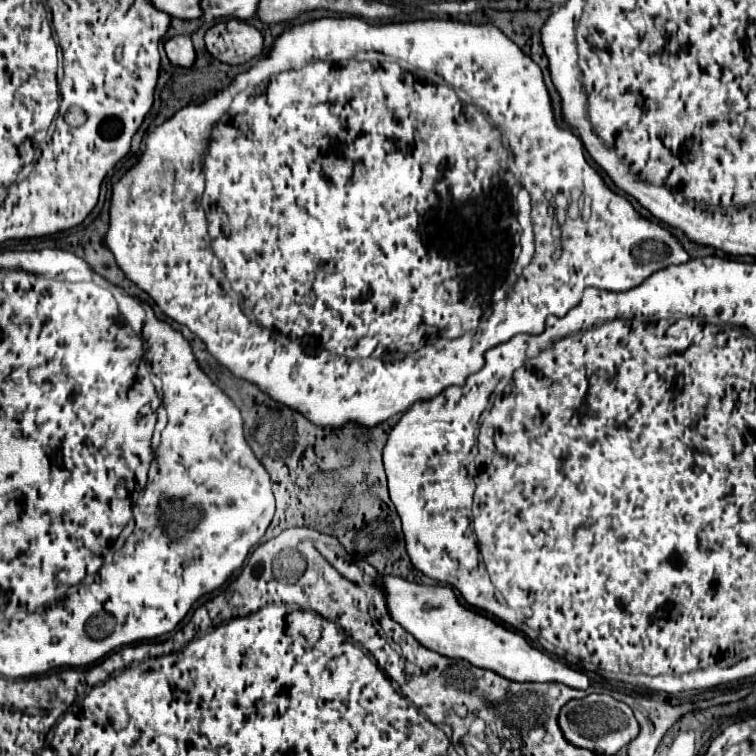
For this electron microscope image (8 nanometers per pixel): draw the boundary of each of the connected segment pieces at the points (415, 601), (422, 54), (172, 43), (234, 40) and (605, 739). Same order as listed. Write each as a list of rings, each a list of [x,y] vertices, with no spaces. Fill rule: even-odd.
[[[385,577],[387,607],[391,617],[401,623],[423,647],[445,657],[467,659],[475,667],[495,671],[497,675],[519,683],[563,683],[573,689],[587,689],[589,677],[569,665],[551,659],[547,653],[531,647],[527,639],[509,631],[505,625],[457,605],[457,597],[449,587],[425,587],[409,583],[401,577]]]
[[[323,17],[323,19],[311,19],[311,21],[305,21],[305,23],[296,23],[296,24],[293,24],[293,25],[292,25],[292,26],[291,26],[291,27],[289,27],[289,29],[285,29],[285,31],[283,31],[283,33],[281,33],[281,35],[277,35],[277,39],[275,39],[275,43],[274,43],[274,45],[273,45],[273,47],[272,47],[272,49],[271,49],[271,50],[270,50],[270,52],[269,52],[269,53],[268,53],[268,55],[267,55],[267,57],[265,57],[265,56],[264,56],[264,55],[263,55],[263,56],[261,56],[261,57],[260,57],[260,58],[259,58],[259,59],[257,59],[257,60],[256,60],[256,61],[255,61],[255,62],[254,62],[254,63],[253,63],[253,66],[252,66],[252,67],[251,67],[251,69],[249,69],[249,70],[248,70],[248,71],[245,71],[245,72],[243,72],[243,73],[239,73],[239,75],[237,75],[237,77],[235,77],[235,79],[233,79],[233,83],[231,83],[231,85],[229,85],[229,87],[227,87],[227,89],[223,89],[223,90],[222,90],[222,91],[219,91],[219,93],[217,93],[217,95],[213,95],[213,97],[210,97],[210,98],[209,98],[209,99],[206,99],[206,100],[205,100],[205,101],[203,101],[203,103],[201,103],[201,105],[187,105],[187,107],[183,107],[183,108],[182,108],[182,109],[181,109],[181,110],[179,110],[179,111],[177,111],[177,113],[175,113],[175,115],[173,115],[173,117],[171,117],[171,119],[167,119],[167,121],[165,121],[165,123],[163,123],[163,125],[159,125],[159,127],[155,127],[155,129],[153,129],[153,131],[151,131],[151,133],[149,133],[149,135],[147,135],[147,143],[145,143],[145,145],[147,145],[147,147],[145,147],[145,151],[143,151],[143,153],[141,153],[141,155],[139,155],[139,159],[137,159],[137,163],[135,163],[135,165],[133,165],[133,167],[131,167],[131,169],[129,169],[129,171],[127,171],[127,173],[125,173],[125,175],[123,175],[123,177],[121,177],[121,179],[119,179],[119,181],[117,181],[117,183],[113,183],[113,189],[111,189],[111,209],[109,209],[109,231],[107,231],[107,235],[105,235],[105,243],[107,243],[107,247],[109,247],[109,249],[111,249],[111,253],[113,253],[113,255],[115,255],[115,263],[117,263],[117,265],[119,265],[119,269],[121,269],[121,271],[123,271],[123,273],[125,273],[125,277],[127,277],[127,279],[129,279],[129,281],[131,281],[131,283],[135,283],[135,285],[137,285],[137,287],[139,287],[139,289],[143,289],[143,291],[145,291],[145,293],[149,293],[149,295],[151,295],[151,297],[153,297],[153,301],[155,301],[155,303],[157,303],[157,307],[159,307],[159,309],[161,309],[161,313],[163,313],[163,315],[167,315],[167,317],[169,317],[169,319],[173,319],[173,321],[175,321],[175,323],[179,323],[179,325],[185,325],[185,327],[187,327],[187,329],[189,329],[189,331],[191,331],[191,333],[194,333],[194,334],[195,334],[195,335],[196,335],[196,336],[197,336],[197,337],[199,337],[199,339],[201,339],[201,341],[203,341],[203,343],[205,343],[205,345],[207,345],[207,349],[209,349],[209,353],[211,353],[211,355],[213,355],[213,357],[215,357],[215,359],[217,359],[217,361],[219,361],[219,363],[221,363],[221,365],[225,365],[225,367],[227,367],[227,369],[229,369],[229,371],[231,371],[231,373],[233,373],[233,375],[237,375],[237,377],[241,377],[241,379],[245,379],[245,381],[249,381],[249,383],[253,383],[253,385],[257,385],[257,387],[259,387],[259,389],[261,389],[261,391],[263,391],[263,393],[267,393],[267,395],[269,395],[269,397],[273,397],[273,399],[275,399],[275,401],[283,401],[283,405],[289,405],[289,407],[293,407],[293,409],[297,409],[297,411],[301,411],[301,413],[303,413],[303,415],[305,415],[305,417],[309,417],[309,421],[313,421],[313,425],[321,425],[321,427],[325,427],[325,429],[327,429],[327,427],[333,427],[333,429],[341,429],[341,427],[345,427],[345,425],[349,425],[349,423],[355,423],[355,425],[359,425],[359,427],[365,427],[365,429],[367,429],[367,427],[375,427],[375,425],[379,425],[379,423],[383,423],[383,421],[387,421],[387,419],[389,419],[389,417],[393,417],[393,415],[397,415],[397,413],[405,413],[405,411],[407,411],[407,409],[411,409],[411,407],[413,407],[413,403],[417,403],[417,401],[429,401],[429,399],[433,399],[433,397],[435,397],[435,395],[439,395],[439,393],[441,393],[441,391],[443,391],[443,389],[447,389],[447,387],[451,387],[451,385],[465,385],[465,379],[467,379],[467,377],[469,377],[469,375],[471,375],[471,373],[477,373],[477,371],[479,371],[479,369],[481,369],[481,367],[483,367],[483,363],[485,363],[485,351],[487,351],[487,349],[491,349],[491,347],[495,347],[495,345],[499,345],[499,343],[505,343],[505,341],[507,341],[507,339],[509,339],[509,337],[511,337],[511,335],[515,335],[515,333],[527,333],[527,335],[539,335],[539,333],[541,333],[541,331],[543,331],[543,329],[545,329],[545,319],[547,319],[547,317],[549,317],[549,315],[557,315],[557,317],[563,317],[563,315],[565,315],[565,313],[567,313],[567,311],[569,311],[569,309],[573,309],[573,307],[575,307],[575,305],[577,305],[577,303],[579,303],[579,301],[581,301],[581,297],[583,297],[583,289],[585,289],[585,287],[597,287],[597,289],[605,289],[605,291],[629,291],[629,289],[633,289],[633,287],[637,287],[637,285],[641,285],[641,283],[643,283],[643,281],[645,281],[645,279],[647,279],[647,277],[649,277],[649,275],[651,275],[651,273],[655,273],[655,271],[659,271],[659,269],[663,269],[663,267],[667,267],[667,265],[681,265],[681,263],[685,263],[685,261],[689,261],[689,255],[687,255],[687,253],[685,253],[685,249],[683,249],[683,247],[681,247],[681,245],[679,245],[679,241],[677,241],[677,239],[675,239],[675,237],[673,237],[673,235],[671,235],[671,233],[669,233],[669,231],[667,231],[667,229],[663,229],[663,227],[661,227],[661,225],[657,225],[657,223],[651,223],[651,221],[647,221],[647,219],[643,219],[643,217],[641,217],[641,215],[639,215],[639,213],[637,213],[637,211],[635,211],[635,209],[633,209],[633,205],[631,205],[631,203],[629,203],[629,201],[627,201],[627,199],[625,199],[625,197],[621,197],[621,195],[617,195],[617,193],[611,193],[611,191],[609,191],[609,187],[607,187],[607,185],[605,185],[605,183],[603,183],[603,181],[601,181],[601,175],[599,175],[599,173],[597,173],[597,171],[595,171],[595,169],[593,169],[593,167],[591,167],[591,165],[589,165],[589,163],[587,163],[587,161],[585,161],[585,153],[583,153],[583,143],[581,143],[581,139],[579,139],[579,137],[577,137],[577,135],[573,135],[573,133],[571,133],[571,129],[565,129],[565,127],[559,127],[559,125],[557,125],[557,121],[555,121],[555,117],[553,117],[553,109],[551,109],[551,99],[549,99],[549,93],[547,93],[547,87],[545,87],[545,83],[543,83],[543,73],[541,73],[541,69],[539,69],[539,65],[537,65],[537,63],[535,63],[535,61],[533,61],[533,59],[531,59],[531,57],[527,57],[527,55],[525,55],[525,53],[523,53],[523,51],[521,51],[521,49],[519,49],[519,47],[517,47],[517,45],[515,45],[515,43],[513,43],[513,41],[511,41],[511,39],[509,39],[509,37],[507,37],[507,35],[505,35],[505,33],[503,33],[503,31],[499,31],[499,29],[497,29],[497,27],[493,27],[493,25],[489,25],[489,23],[485,23],[485,25],[473,25],[473,23],[461,23],[461,21],[445,21],[445,19],[425,19],[425,21],[403,21],[403,23],[385,23],[385,25],[369,25],[369,23],[367,23],[367,22],[366,22],[366,21],[365,21],[365,20],[364,20],[364,19],[363,19],[363,18],[361,18],[361,19],[359,19],[359,18],[333,18],[333,17]],[[455,89],[461,89],[461,91],[463,91],[463,93],[467,93],[467,95],[469,95],[469,97],[471,97],[471,103],[473,103],[473,105],[475,105],[475,107],[477,107],[477,109],[463,109],[463,101],[461,101],[461,99],[459,99],[459,95],[457,95],[457,93],[455,93]],[[477,127],[481,127],[481,139],[479,139],[479,143],[481,143],[481,157],[477,157]],[[497,127],[499,127],[499,129],[501,129],[501,131],[503,131],[503,133],[505,133],[505,135],[507,135],[507,137],[509,137],[509,143],[511,143],[511,149],[513,149],[513,155],[511,155],[511,156],[510,156],[510,158],[509,158],[509,151],[507,151],[507,149],[505,149],[505,147],[503,147],[503,141],[501,141],[501,131],[499,131],[499,129],[497,129]],[[518,184],[520,184],[520,185],[521,185],[521,186],[522,186],[522,187],[523,187],[523,188],[524,188],[524,189],[525,189],[525,190],[527,190],[527,191],[528,191],[528,193],[529,193],[529,195],[530,195],[530,197],[531,197],[531,202],[532,202],[532,213],[533,213],[533,201],[543,201],[543,199],[545,199],[545,209],[549,209],[549,201],[550,201],[550,200],[547,200],[547,199],[546,199],[546,197],[545,197],[545,191],[549,191],[549,193],[553,193],[553,195],[557,195],[557,193],[563,193],[563,195],[565,195],[565,196],[566,196],[566,197],[567,197],[567,198],[568,198],[568,199],[569,199],[569,200],[570,200],[570,202],[572,202],[572,198],[571,198],[571,191],[572,191],[572,190],[573,190],[573,191],[576,191],[576,192],[577,192],[577,191],[578,191],[578,190],[580,190],[580,192],[582,192],[582,193],[581,193],[581,195],[580,195],[580,197],[581,197],[581,200],[582,200],[582,201],[581,201],[581,204],[582,204],[582,207],[583,207],[583,206],[584,206],[584,205],[583,205],[583,203],[584,203],[584,199],[585,199],[585,200],[586,200],[586,199],[587,199],[587,200],[588,200],[588,199],[591,199],[591,215],[589,215],[589,219],[587,219],[587,221],[583,221],[583,219],[582,219],[582,217],[581,217],[581,214],[580,214],[580,215],[579,215],[579,216],[578,216],[578,217],[577,217],[577,218],[576,218],[576,219],[571,219],[571,218],[569,218],[569,217],[567,217],[567,219],[566,219],[566,221],[565,221],[565,223],[563,223],[563,227],[561,227],[561,229],[563,229],[563,251],[561,251],[561,255],[559,255],[559,257],[557,257],[557,259],[551,259],[551,257],[547,257],[547,255],[545,255],[545,257],[543,257],[543,255],[539,255],[539,253],[537,253],[537,243],[534,243],[534,241],[535,241],[535,229],[533,229],[533,228],[532,228],[532,227],[531,227],[531,226],[530,226],[530,228],[529,228],[529,229],[521,229],[521,225],[519,225],[519,221],[517,221],[517,203],[515,203],[515,197],[516,197],[516,199],[518,199],[518,196],[517,196],[517,193],[519,193],[519,189],[521,189],[521,187],[519,187],[519,185],[518,185]]]
[[[177,35],[171,37],[163,43],[165,53],[169,57],[169,61],[173,65],[181,65],[181,67],[191,67],[195,61],[195,51],[193,51],[193,43],[189,35]]]
[[[227,19],[205,33],[205,47],[207,51],[225,63],[241,65],[263,51],[263,37],[261,33],[239,19]]]
[[[587,695],[585,699],[569,701],[561,709],[559,725],[569,743],[591,749],[595,753],[603,753],[603,755],[615,755],[621,747],[629,745],[639,733],[639,723],[633,711],[629,709],[629,705],[609,695]]]

